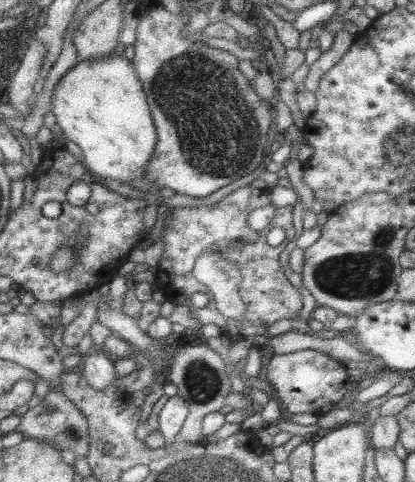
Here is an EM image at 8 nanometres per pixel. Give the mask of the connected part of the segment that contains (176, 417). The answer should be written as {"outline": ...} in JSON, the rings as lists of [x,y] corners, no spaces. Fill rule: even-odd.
{"outline":[[[173,395],[159,412],[160,428],[158,430],[164,439],[166,445],[174,445],[179,437],[187,415],[189,414],[188,402],[180,395]]]}

